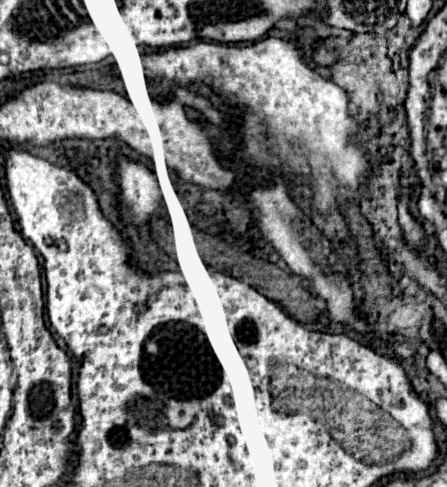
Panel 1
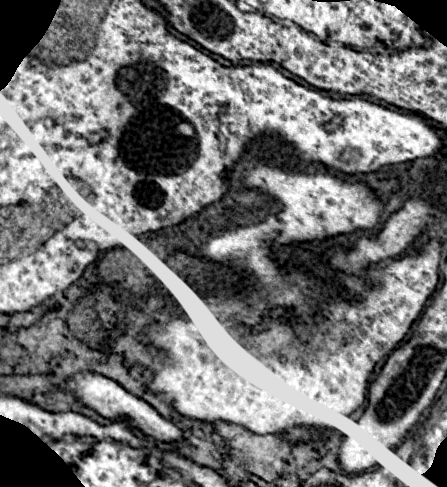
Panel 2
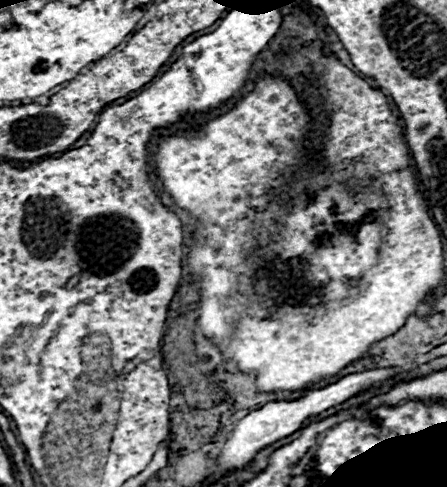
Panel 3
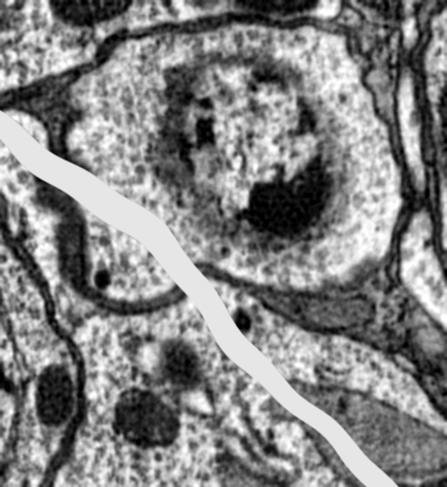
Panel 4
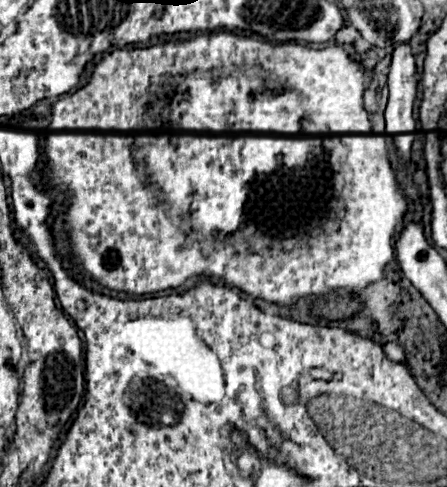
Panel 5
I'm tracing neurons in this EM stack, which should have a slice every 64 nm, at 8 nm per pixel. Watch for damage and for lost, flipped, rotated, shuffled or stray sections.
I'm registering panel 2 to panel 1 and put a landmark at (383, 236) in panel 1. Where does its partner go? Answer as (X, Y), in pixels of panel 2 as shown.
(129, 370)

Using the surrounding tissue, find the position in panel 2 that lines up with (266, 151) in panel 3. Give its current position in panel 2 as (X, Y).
(328, 220)

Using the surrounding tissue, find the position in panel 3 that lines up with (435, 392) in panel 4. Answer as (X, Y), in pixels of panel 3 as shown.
(137, 486)

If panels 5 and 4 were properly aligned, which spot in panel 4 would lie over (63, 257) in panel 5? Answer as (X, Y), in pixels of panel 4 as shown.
(55, 276)

